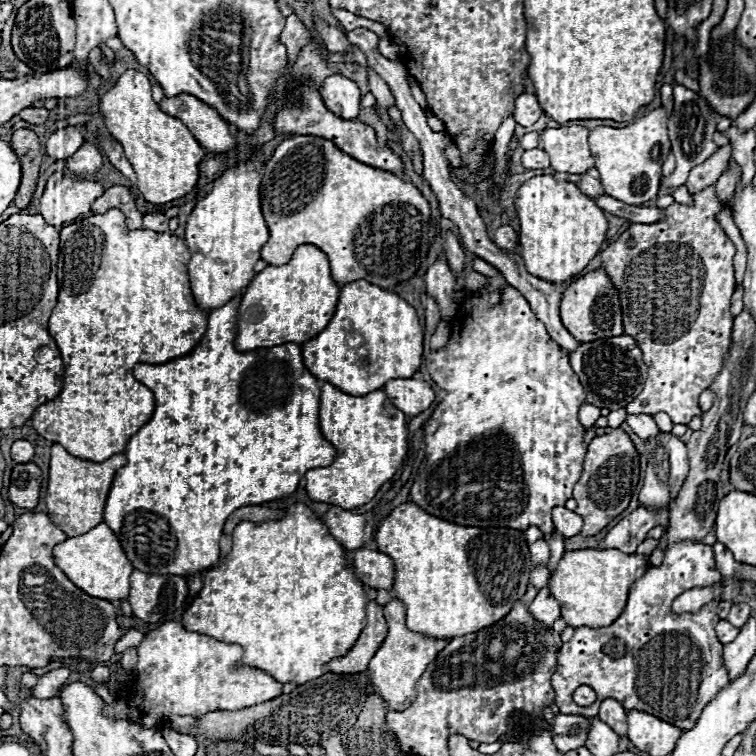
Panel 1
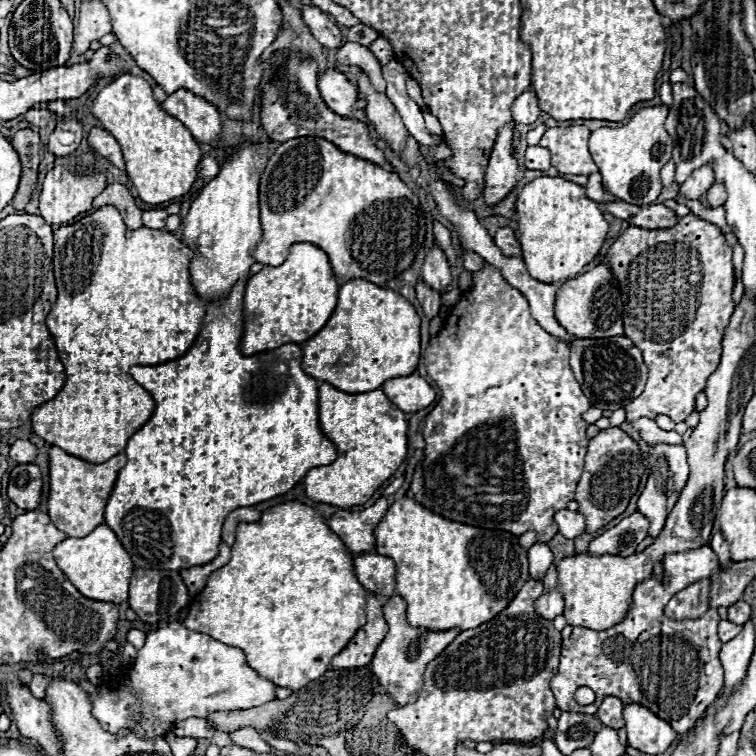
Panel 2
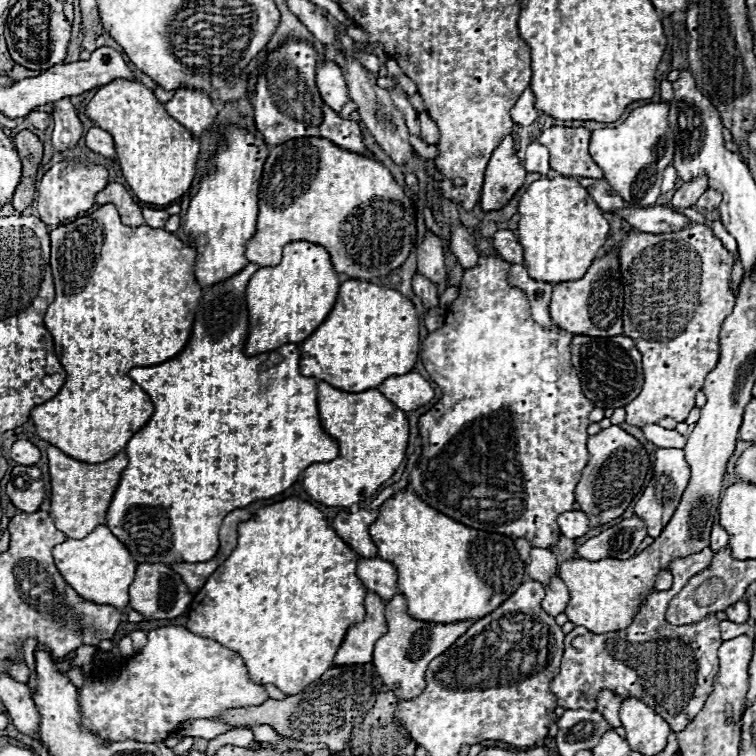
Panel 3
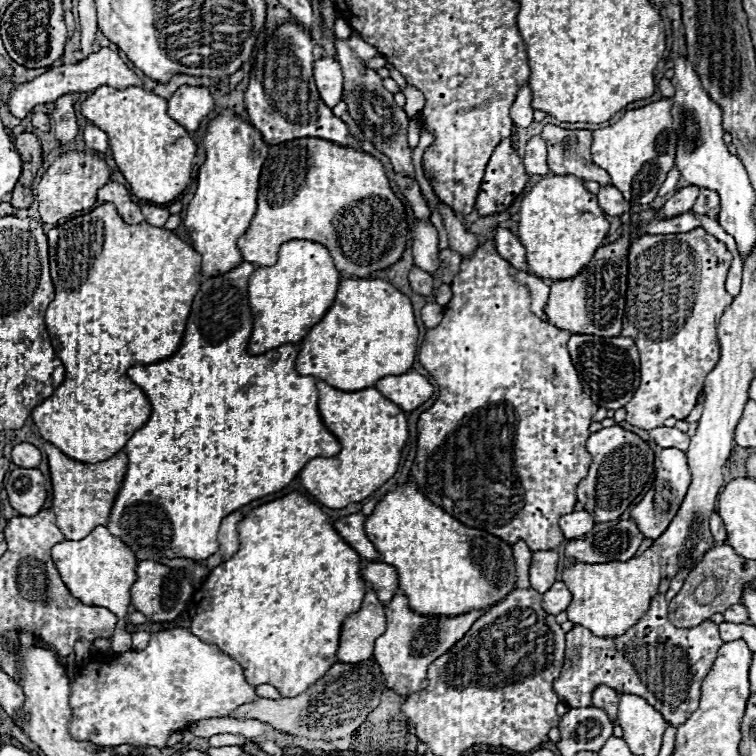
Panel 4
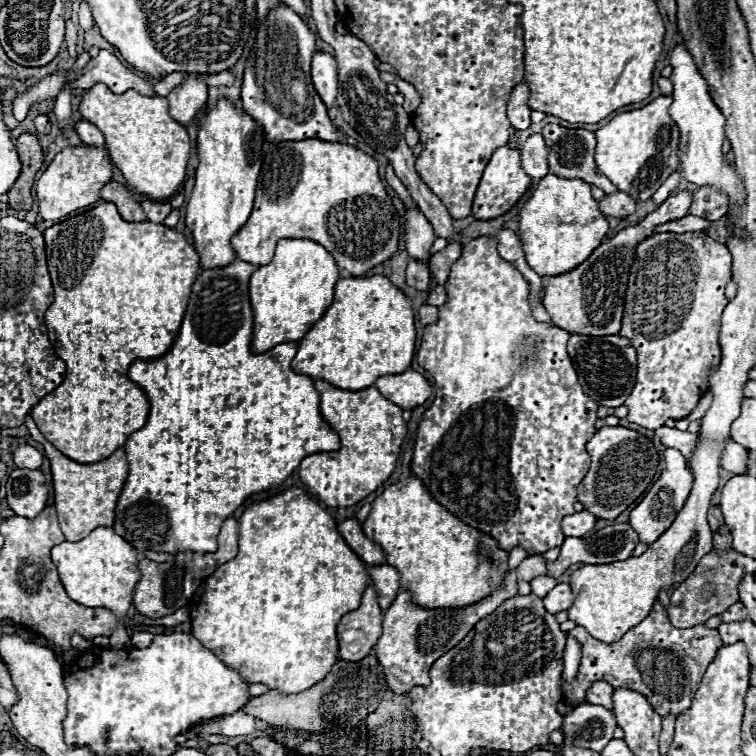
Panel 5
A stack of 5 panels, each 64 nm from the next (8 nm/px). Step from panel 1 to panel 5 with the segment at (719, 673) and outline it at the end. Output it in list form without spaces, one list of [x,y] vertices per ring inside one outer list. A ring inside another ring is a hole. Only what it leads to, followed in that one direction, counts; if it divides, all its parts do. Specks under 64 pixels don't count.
[[[656,602],[638,626],[630,628],[612,644],[592,638],[582,626],[572,628],[568,636],[582,644],[582,662],[576,678],[560,682],[562,696],[570,704],[584,704],[588,688],[594,682],[604,680],[614,688],[628,688],[646,696],[660,716],[672,714],[676,718],[692,706],[692,696],[696,694],[708,664],[714,660],[718,648],[724,646],[718,630],[708,628],[706,624],[700,624],[698,628],[674,628],[662,602]]]

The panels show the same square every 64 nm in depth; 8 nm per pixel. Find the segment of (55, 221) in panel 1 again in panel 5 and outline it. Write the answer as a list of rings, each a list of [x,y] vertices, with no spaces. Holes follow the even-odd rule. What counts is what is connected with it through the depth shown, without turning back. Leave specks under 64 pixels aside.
[[[82,146],[82,148],[64,148],[56,154],[52,164],[36,182],[36,198],[40,206],[40,216],[48,222],[60,220],[66,214],[92,206],[100,200],[100,188],[110,182],[112,166],[108,152],[96,146]]]

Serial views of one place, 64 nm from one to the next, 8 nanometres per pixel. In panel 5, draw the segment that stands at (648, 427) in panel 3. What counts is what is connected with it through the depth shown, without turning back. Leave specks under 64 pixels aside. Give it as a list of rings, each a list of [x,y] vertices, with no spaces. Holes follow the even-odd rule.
[[[662,426],[658,430],[654,430],[655,436],[659,439],[666,448],[676,448],[684,454],[684,458],[690,458],[692,456],[692,450],[694,450],[694,444],[696,444],[696,434],[692,432],[682,432],[678,428],[668,428],[668,426]]]

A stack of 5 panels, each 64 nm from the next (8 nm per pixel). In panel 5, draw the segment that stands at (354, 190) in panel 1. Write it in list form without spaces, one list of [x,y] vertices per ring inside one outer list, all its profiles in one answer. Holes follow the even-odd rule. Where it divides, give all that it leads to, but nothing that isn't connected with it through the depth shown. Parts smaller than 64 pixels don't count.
[[[306,138],[272,144],[262,162],[254,210],[244,228],[232,238],[232,246],[240,260],[260,266],[272,262],[276,244],[282,238],[306,238],[322,244],[334,256],[336,264],[352,276],[364,276],[374,266],[390,260],[398,252],[402,238],[402,216],[386,192],[378,174],[378,162],[362,150],[342,142]]]

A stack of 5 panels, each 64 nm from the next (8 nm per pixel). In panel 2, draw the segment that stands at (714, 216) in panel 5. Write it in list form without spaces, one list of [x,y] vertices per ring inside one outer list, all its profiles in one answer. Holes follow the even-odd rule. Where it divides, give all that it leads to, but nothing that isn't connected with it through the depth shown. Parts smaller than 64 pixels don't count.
[[[712,184],[712,188],[708,190],[708,200],[710,204],[716,208],[716,206],[722,206],[726,202],[726,190],[722,190],[724,186],[722,184]]]

